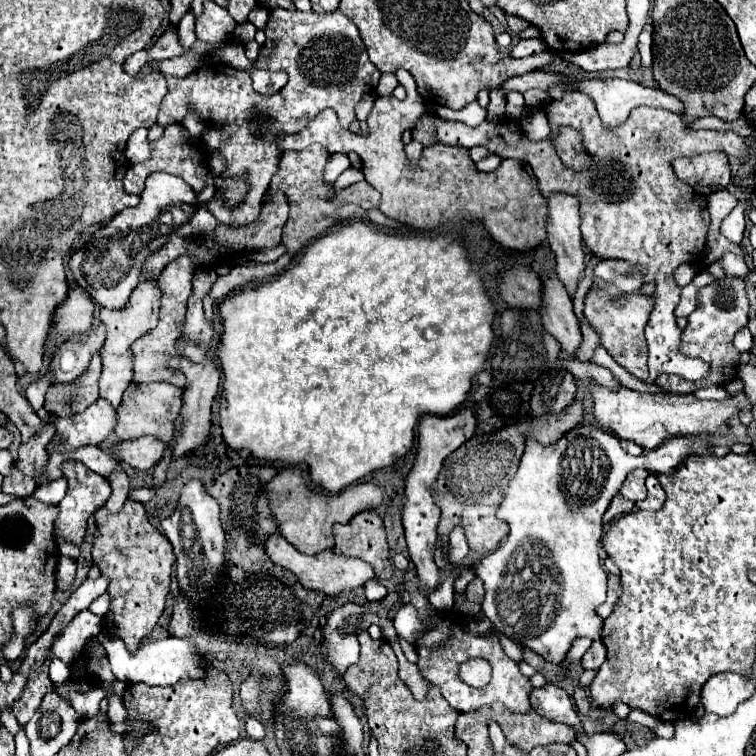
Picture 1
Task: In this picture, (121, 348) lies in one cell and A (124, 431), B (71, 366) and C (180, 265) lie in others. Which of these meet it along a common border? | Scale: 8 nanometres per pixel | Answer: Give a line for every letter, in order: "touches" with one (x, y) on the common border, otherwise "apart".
A: touches (122, 395)
B: touches (104, 334)
C: touches (148, 331)

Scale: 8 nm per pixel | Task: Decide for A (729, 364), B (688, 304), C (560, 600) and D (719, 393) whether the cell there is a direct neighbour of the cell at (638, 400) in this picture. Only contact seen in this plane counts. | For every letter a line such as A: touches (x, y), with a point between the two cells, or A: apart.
A: touches (679, 394)
B: apart
C: touches (674, 437)
D: touches (710, 399)

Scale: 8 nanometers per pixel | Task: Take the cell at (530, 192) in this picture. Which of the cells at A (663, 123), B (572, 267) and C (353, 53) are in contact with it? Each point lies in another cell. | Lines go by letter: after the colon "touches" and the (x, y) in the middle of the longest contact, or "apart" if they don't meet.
A: touches (532, 172)
B: touches (548, 219)
C: touches (306, 125)

